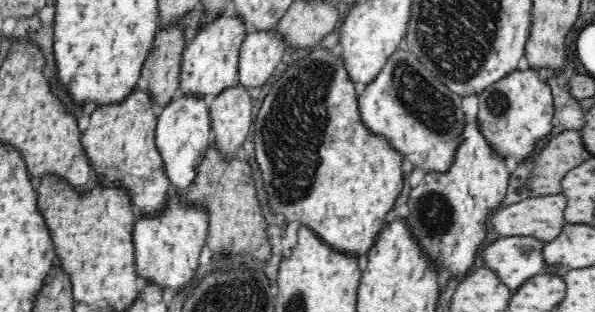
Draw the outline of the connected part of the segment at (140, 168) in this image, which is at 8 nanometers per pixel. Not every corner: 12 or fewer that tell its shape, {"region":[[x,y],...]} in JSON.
{"region":[[152,98],[95,108],[81,142],[102,188],[159,216],[171,185]]}

